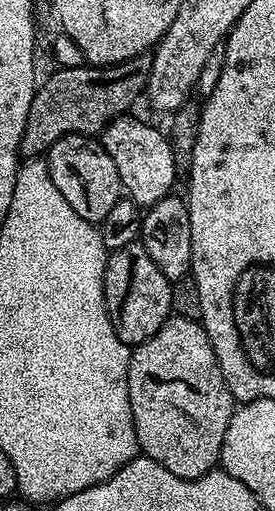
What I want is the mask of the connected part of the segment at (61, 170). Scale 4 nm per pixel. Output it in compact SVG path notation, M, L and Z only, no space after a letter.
M62 136L51 145L44 158L56 189L60 189L64 201L68 201L68 205L72 205L72 209L76 209L76 213L80 213L84 221L101 225L104 217L108 217L112 205L123 198L122 182L120 173L116 173L116 164L112 162L112 157L108 157L101 142L95 141L91 136Z

